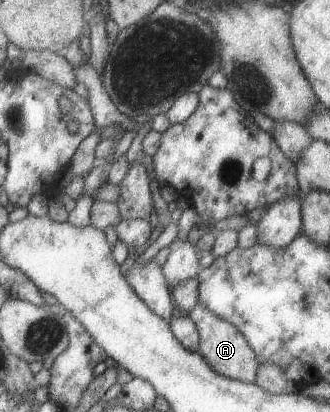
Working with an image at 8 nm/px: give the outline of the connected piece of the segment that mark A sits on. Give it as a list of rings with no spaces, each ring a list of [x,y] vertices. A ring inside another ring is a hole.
[[[196,302],[196,306],[190,312],[187,312],[186,315],[195,324],[199,336],[198,351],[210,365],[210,368],[214,372],[230,378],[230,380],[254,383],[258,362],[254,351],[250,348],[244,336],[232,324],[224,322],[222,318],[212,314],[208,308],[204,308],[200,302]]]

